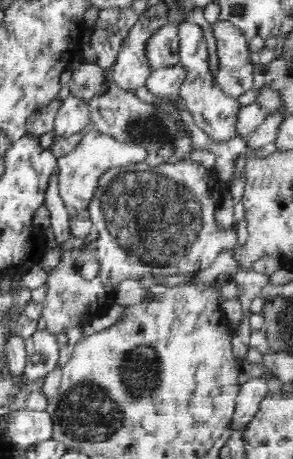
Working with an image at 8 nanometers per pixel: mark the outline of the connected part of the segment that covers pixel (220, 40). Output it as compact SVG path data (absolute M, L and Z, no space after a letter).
M218 20L214 23L214 37L217 41L218 71L216 82L219 88L228 96L238 98L253 86L253 74L257 71L254 63L250 60L248 42L242 34L242 28L228 20Z

